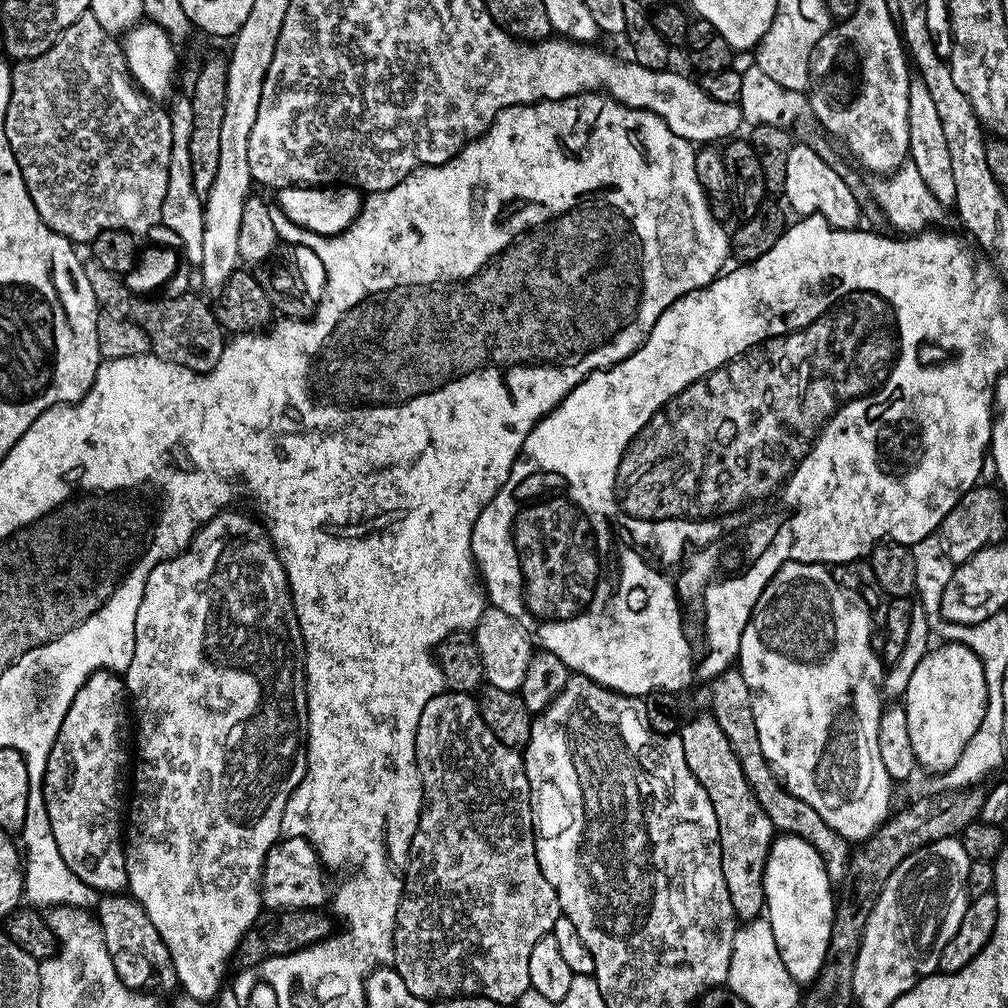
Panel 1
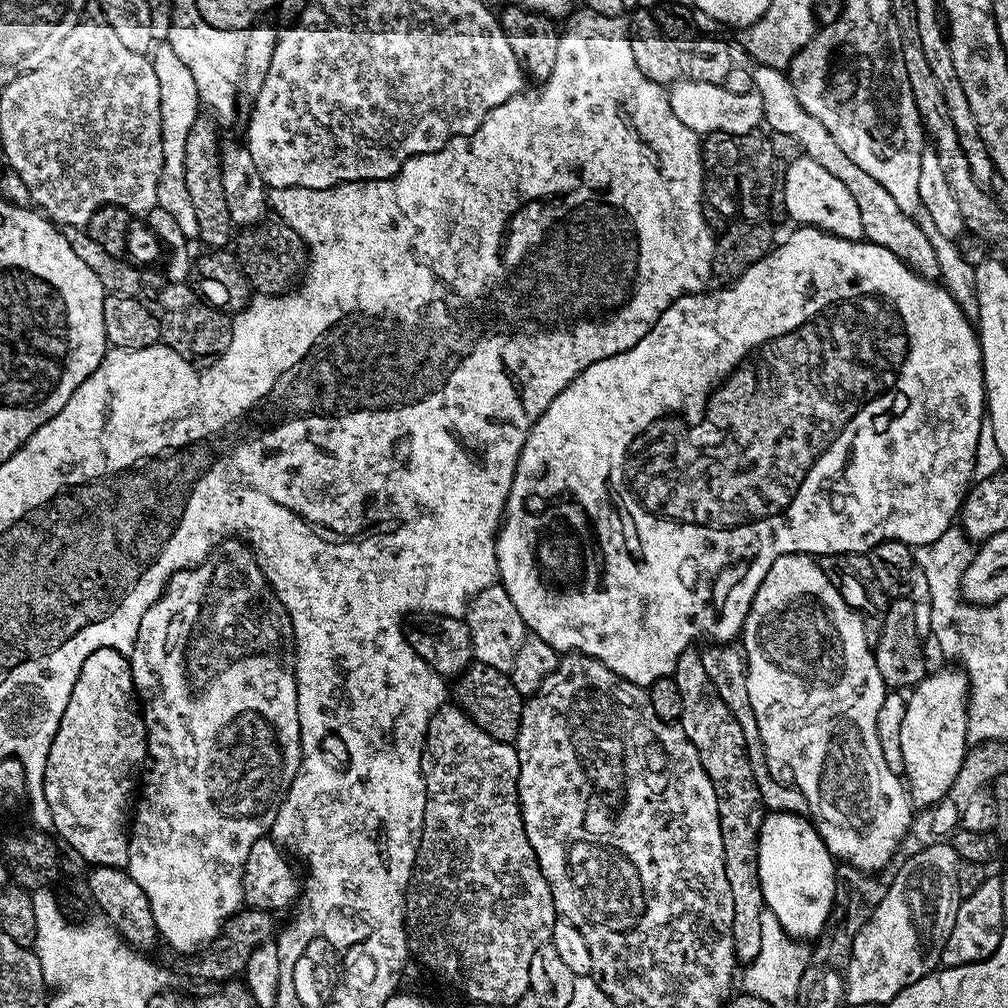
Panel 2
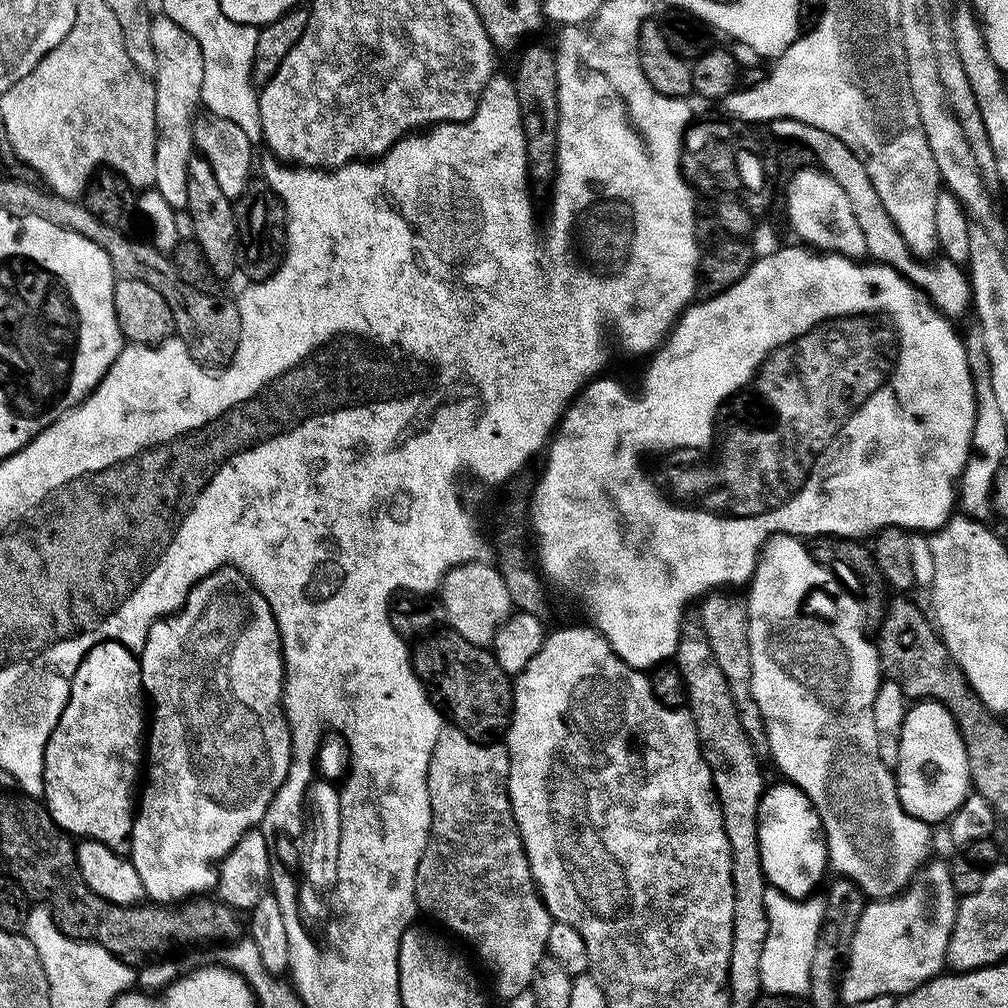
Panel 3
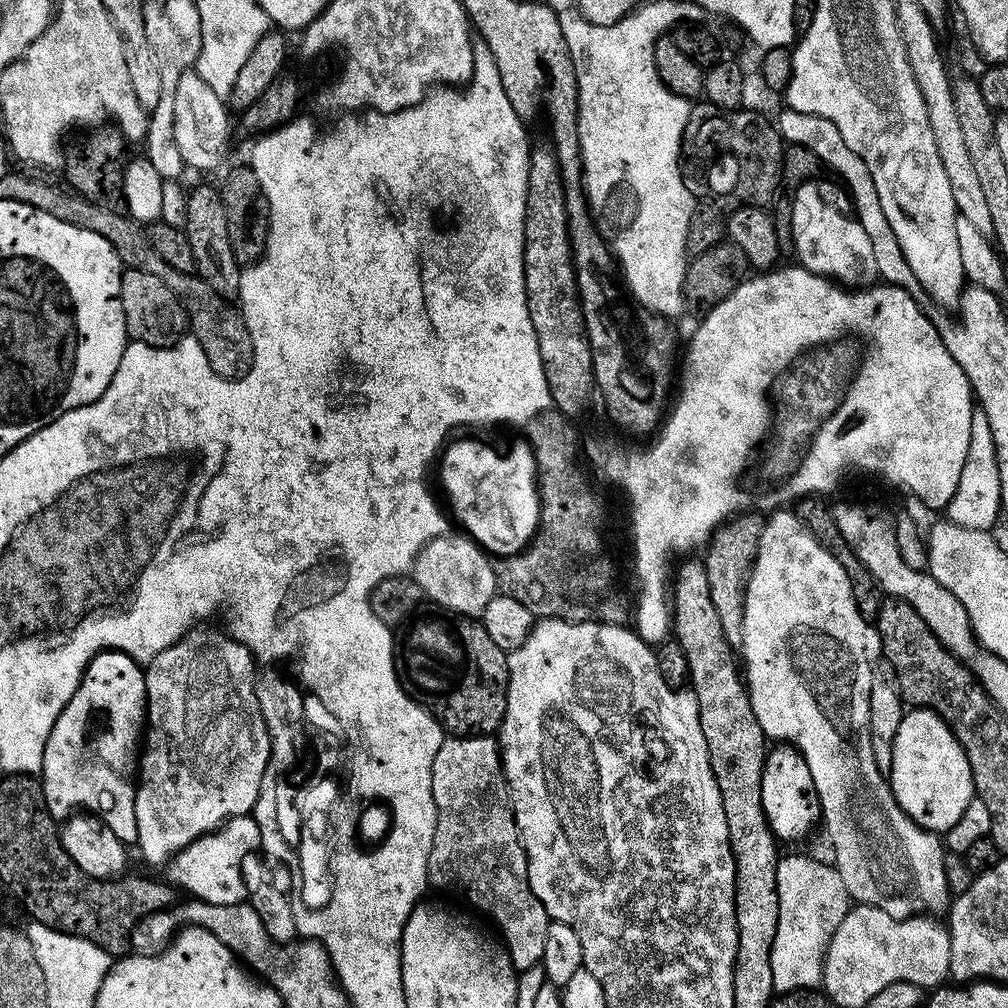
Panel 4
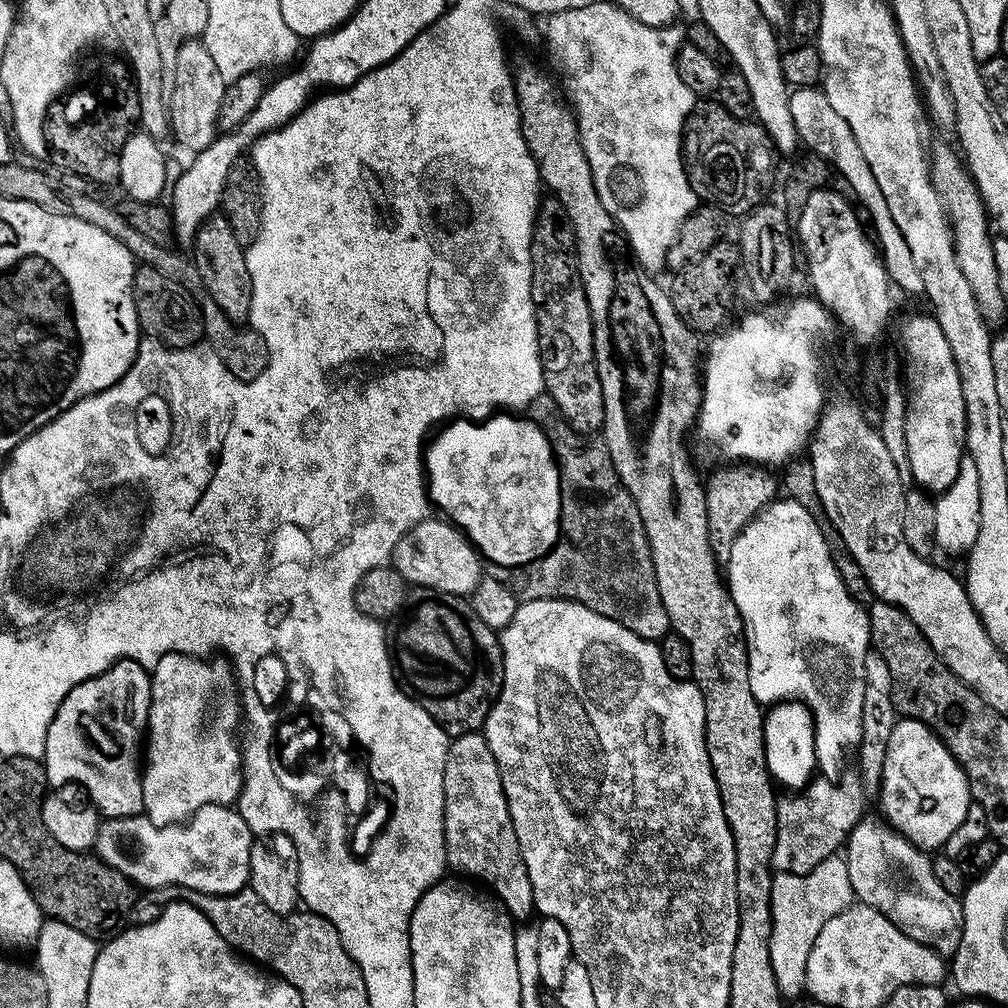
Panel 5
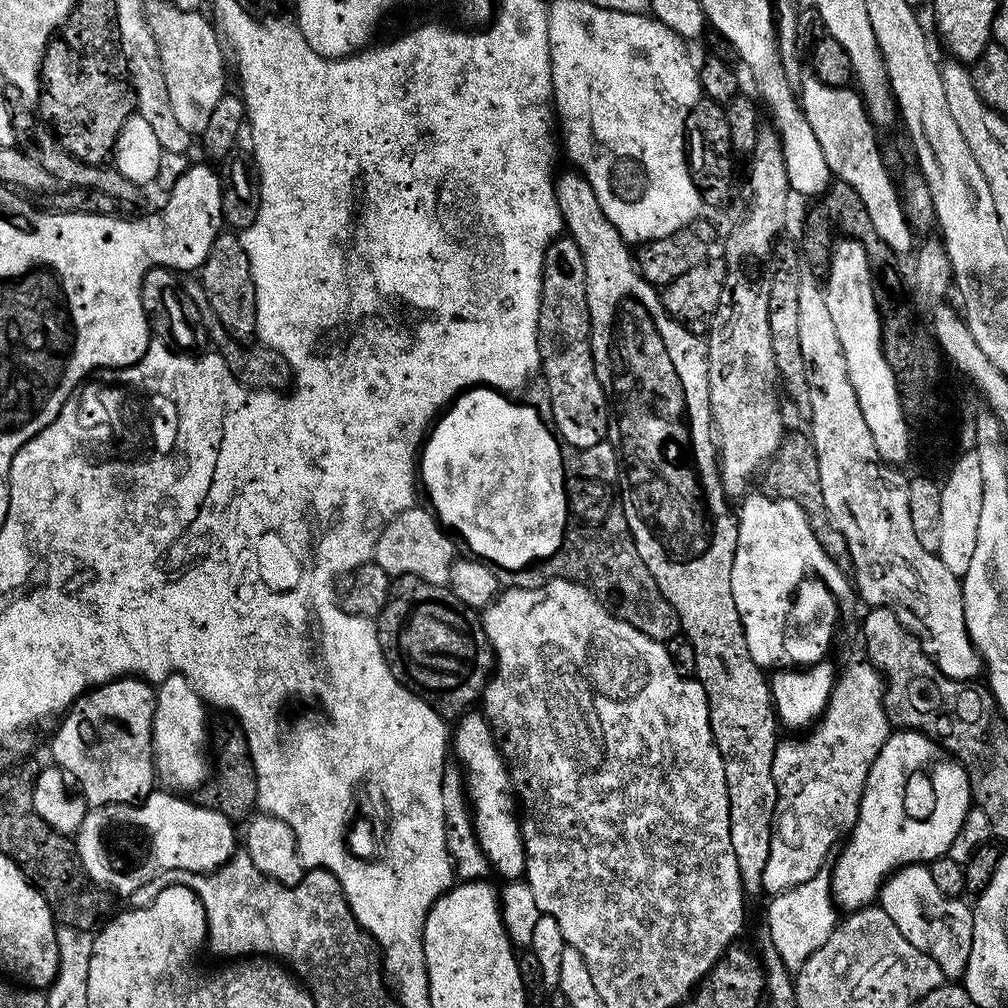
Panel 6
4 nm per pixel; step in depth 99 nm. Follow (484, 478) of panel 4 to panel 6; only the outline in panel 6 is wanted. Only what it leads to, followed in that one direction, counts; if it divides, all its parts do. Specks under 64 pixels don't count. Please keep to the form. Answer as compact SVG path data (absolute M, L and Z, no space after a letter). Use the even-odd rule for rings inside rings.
M474 392L460 400L458 408L454 408L450 416L441 415L427 433L432 444L423 441L418 456L418 476L428 476L426 488L432 488L431 496L436 496L431 511L441 525L462 534L475 557L495 567L513 570L532 556L544 557L544 552L556 548L560 524L564 524L564 496L560 496L559 490L560 466L552 442L554 435L550 428L540 426L532 412L510 406L498 396L484 396L482 392ZM532 538L540 542L531 544Z

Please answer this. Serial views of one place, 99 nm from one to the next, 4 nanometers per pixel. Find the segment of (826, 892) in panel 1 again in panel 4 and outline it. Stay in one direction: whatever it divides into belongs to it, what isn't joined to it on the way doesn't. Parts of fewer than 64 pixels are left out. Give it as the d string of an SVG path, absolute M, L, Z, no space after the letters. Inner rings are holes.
M776 746L764 758L762 770L762 810L768 819L768 826L777 841L800 840L812 828L812 823L821 819L820 799L814 790L814 778L810 778L810 768L806 766L800 753L791 746Z

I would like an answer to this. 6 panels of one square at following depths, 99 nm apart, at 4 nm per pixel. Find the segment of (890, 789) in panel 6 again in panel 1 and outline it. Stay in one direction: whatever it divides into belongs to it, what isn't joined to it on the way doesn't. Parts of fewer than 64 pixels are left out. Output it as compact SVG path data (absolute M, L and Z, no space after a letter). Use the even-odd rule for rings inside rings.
M944 642L941 645L941 648L936 646L929 650L915 667L902 697L916 763L935 774L949 772L954 762L958 762L962 750L966 750L966 742L974 738L974 730L982 723L988 701L986 674L982 674L978 654L961 644Z

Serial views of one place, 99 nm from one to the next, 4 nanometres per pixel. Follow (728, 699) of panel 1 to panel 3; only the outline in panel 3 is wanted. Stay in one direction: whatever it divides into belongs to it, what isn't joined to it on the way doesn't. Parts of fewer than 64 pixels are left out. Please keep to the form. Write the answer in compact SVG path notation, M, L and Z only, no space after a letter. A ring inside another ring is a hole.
M712 594L699 605L698 623L704 637L710 642L710 650L714 654L714 662L718 662L718 670L726 678L726 686L730 686L730 694L734 698L734 706L738 710L738 722L742 722L742 730L750 738L757 756L769 755L768 739L764 729L764 719L758 710L758 702L754 702L752 693L752 663L750 662L750 642L748 641L748 605L743 599L732 594Z

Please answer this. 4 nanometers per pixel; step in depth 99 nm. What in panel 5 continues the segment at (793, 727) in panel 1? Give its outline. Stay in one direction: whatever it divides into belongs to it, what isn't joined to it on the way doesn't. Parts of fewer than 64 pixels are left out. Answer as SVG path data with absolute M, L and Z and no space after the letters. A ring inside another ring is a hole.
M777 498L767 504L753 520L738 534L738 538L730 546L726 557L726 583L732 596L734 606L738 606L738 614L744 620L744 639L748 641L748 669L750 670L750 690L761 706L771 706L785 701L799 701L812 712L813 730L816 732L816 763L825 777L836 778L844 768L844 755L848 748L855 749L864 737L864 699L866 698L866 654L870 650L870 626L867 611L846 590L842 578L832 560L832 551L822 538L822 530L818 530L815 515L806 510L796 500ZM865 815L857 821L848 835L846 859L852 894L859 903L878 910L910 938L922 942L928 948L933 948L935 952L948 954L955 949L956 943L960 940L960 926L964 923L964 910L957 897L946 894L946 890L938 886L938 878L934 878L932 862L927 851L910 843L903 834L883 819L875 820L874 817Z

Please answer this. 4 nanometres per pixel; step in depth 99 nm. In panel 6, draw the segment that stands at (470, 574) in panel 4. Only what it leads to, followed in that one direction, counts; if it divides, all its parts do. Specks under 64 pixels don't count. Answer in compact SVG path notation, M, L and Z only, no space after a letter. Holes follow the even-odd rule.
M419 506L407 508L383 525L380 536L376 539L375 563L392 578L404 576L400 578L415 578L424 581L425 584L447 585L454 565L452 540L447 536L447 531L440 531L444 530L431 511L423 512Z

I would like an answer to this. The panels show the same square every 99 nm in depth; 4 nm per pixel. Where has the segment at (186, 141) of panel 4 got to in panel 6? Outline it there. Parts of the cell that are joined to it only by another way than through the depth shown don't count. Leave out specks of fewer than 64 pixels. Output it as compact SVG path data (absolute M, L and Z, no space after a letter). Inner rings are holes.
M168 2L168 4L149 3L146 8L146 13L148 25L151 26L154 38L158 42L158 50L162 58L162 74L166 78L166 94L170 96L170 110L174 110L174 118L178 121L178 126L182 126L182 130L186 130L190 134L201 134L201 132L206 130L206 122L210 119L210 112L214 110L214 106L218 105L219 100L226 94L226 88L224 88L224 60L226 64L226 58L222 53L222 46L218 41L218 33L214 27L213 21L209 19L209 17L207 20L202 14L203 11L178 8L175 3L172 2Z

